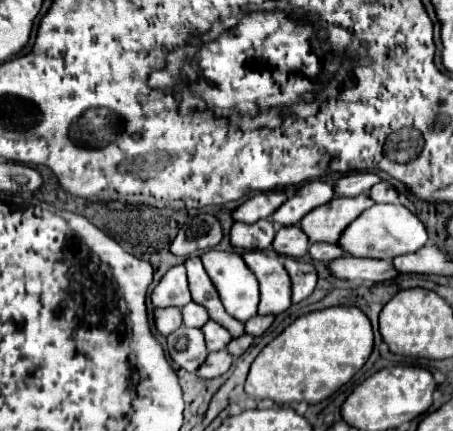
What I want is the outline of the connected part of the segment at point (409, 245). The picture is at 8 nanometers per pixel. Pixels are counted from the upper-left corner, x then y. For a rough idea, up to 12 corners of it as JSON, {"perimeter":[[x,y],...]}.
{"perimeter":[[374,204],[344,234],[358,258],[394,258],[428,240],[402,204]]}

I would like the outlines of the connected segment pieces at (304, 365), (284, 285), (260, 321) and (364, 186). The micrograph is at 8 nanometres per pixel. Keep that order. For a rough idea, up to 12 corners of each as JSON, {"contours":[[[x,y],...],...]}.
{"contours":[[[356,306],[294,320],[252,362],[246,394],[318,404],[374,346]],[[242,254],[258,280],[258,314],[290,308],[290,280],[280,256]],[[254,316],[244,324],[246,334],[264,334],[274,316]],[[356,172],[334,182],[336,196],[368,192],[380,178]]]}

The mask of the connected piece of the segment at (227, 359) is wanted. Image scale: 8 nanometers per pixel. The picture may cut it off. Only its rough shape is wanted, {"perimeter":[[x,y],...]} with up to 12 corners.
{"perimeter":[[226,350],[210,352],[196,370],[200,378],[228,372],[232,356]]}

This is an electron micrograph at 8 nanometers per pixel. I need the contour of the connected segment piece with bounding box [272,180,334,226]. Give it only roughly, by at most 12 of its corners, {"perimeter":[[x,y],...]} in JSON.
{"perimeter":[[306,182],[272,214],[274,224],[294,226],[310,210],[330,202],[334,188]]}

